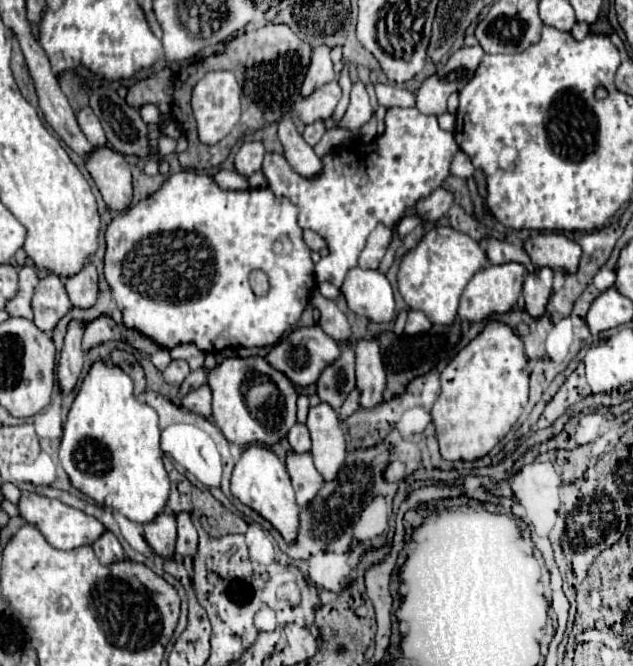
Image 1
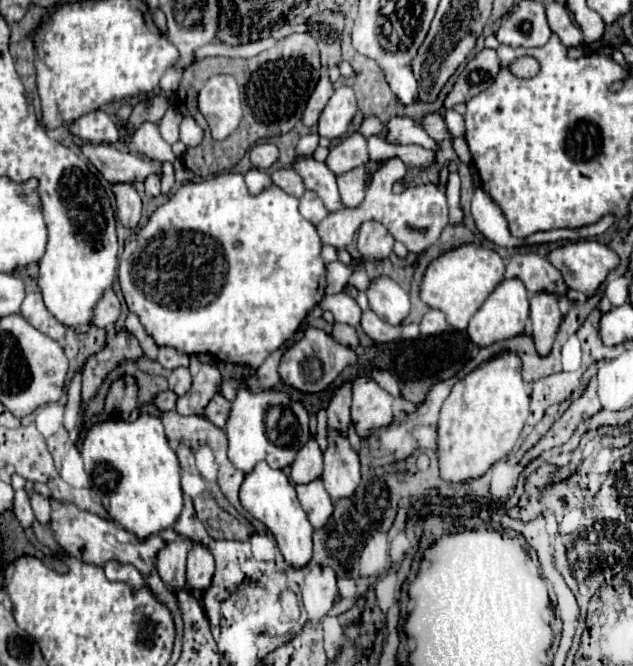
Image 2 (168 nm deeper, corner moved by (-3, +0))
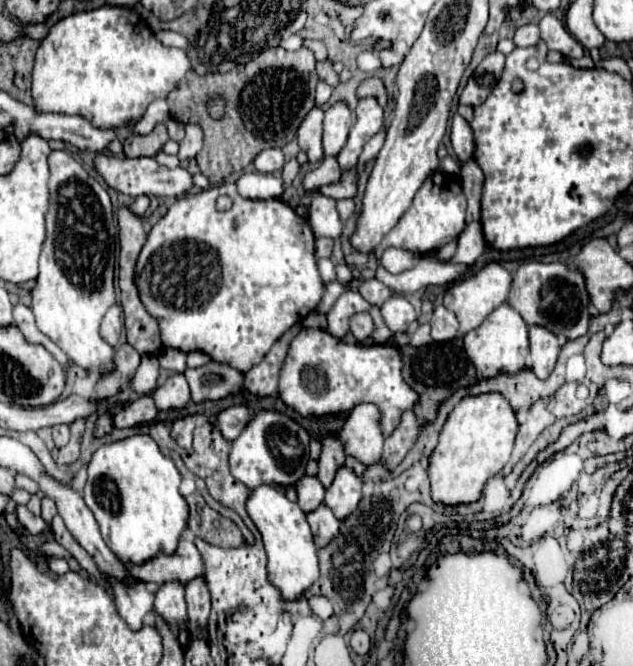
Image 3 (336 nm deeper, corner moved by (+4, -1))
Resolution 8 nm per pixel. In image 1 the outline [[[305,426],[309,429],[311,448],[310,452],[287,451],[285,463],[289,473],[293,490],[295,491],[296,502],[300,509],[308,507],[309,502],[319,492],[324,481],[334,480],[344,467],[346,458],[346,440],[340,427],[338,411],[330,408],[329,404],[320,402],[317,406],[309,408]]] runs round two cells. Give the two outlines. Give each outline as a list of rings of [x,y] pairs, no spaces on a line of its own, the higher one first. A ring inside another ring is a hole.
[[[320,402],[309,408],[305,426],[309,429],[311,448],[315,468],[324,481],[334,480],[344,467],[346,458],[346,440],[340,427],[338,411],[329,404]]]
[[[290,449],[286,454],[286,469],[295,491],[297,505],[300,509],[308,507],[311,499],[319,492],[324,478],[315,468],[310,452],[298,453]]]

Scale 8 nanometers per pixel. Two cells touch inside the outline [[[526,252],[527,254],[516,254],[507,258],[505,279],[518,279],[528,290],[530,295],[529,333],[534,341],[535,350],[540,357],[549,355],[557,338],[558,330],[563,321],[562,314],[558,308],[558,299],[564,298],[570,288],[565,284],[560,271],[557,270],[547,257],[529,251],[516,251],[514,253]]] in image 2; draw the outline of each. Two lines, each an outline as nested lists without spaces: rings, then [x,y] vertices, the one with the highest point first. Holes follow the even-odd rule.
[[[516,251],[516,254],[507,258],[505,279],[518,279],[528,290],[530,297],[536,293],[552,293],[556,299],[564,298],[570,288],[565,284],[560,271],[557,270],[547,257],[529,251]]]
[[[536,293],[530,297],[529,333],[540,357],[549,355],[563,321],[558,299],[552,293]]]

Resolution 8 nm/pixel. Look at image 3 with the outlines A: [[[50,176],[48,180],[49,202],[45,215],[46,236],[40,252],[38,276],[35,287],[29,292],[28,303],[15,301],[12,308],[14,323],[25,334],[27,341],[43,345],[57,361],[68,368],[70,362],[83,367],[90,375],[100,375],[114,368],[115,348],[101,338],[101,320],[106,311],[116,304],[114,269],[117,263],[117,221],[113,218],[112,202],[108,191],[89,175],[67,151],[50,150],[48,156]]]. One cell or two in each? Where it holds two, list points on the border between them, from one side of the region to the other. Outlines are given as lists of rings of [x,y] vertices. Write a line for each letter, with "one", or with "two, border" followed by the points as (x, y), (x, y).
A: two, border (28, 302), (34, 315), (36, 326), (63, 351), (70, 361)

